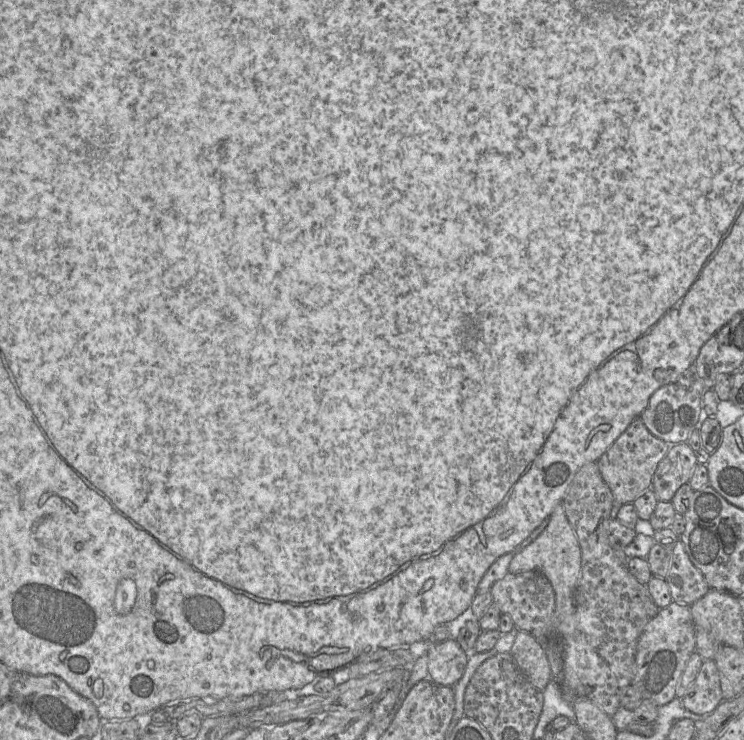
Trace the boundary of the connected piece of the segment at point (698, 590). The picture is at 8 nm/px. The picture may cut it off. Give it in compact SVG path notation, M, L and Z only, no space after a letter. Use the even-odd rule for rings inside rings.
M676 543L666 578L672 600L679 604L691 605L710 589L703 574L690 561L683 543Z

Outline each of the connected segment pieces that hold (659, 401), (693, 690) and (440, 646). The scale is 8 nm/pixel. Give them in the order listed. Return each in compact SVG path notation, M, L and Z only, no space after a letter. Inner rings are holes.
M692 367L674 382L658 388L649 398L640 418L655 437L668 444L684 443L692 431L699 429L703 420L703 396L707 389Z
M713 659L704 660L700 671L681 699L682 705L695 714L710 714L724 700L720 676Z
M447 639L441 642L431 642L428 645L428 676L438 685L453 686L463 676L470 653L465 652L456 639Z

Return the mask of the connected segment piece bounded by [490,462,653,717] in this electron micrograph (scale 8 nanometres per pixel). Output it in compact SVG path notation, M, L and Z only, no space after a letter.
M589 462L583 465L578 472L576 473L573 481L569 485L563 500L562 505L567 516L567 519L577 537L580 549L581 549L581 572L580 577L577 583L577 587L575 590L575 598L574 598L574 612L568 618L559 618L555 611L555 593L550 581L546 578L546 576L540 571L522 571L517 573L507 573L503 578L496 581L491 589L490 593L492 595L493 602L501 614L508 614L519 631L525 631L533 635L538 639L538 641L542 644L548 638L557 638L561 643L561 648L563 652L563 660L564 667L562 678L560 681L560 686L565 695L565 698L568 702L572 703L577 698L588 698L596 703L607 715L612 717L620 706L620 696L622 690L631 685L633 683L633 679L635 676L635 665L636 665L636 648L640 635L642 634L645 626L650 621L651 618L651 602L653 602L652 597L648 591L647 585L641 584L628 570L627 565L624 565L618 557L615 555L614 550L609 544L607 538L607 522L611 519L610 513L613 506L614 498L613 494L603 480L602 475L600 473L598 463L597 462Z

